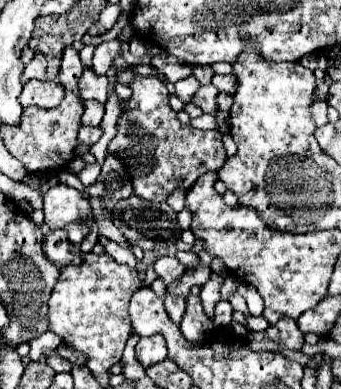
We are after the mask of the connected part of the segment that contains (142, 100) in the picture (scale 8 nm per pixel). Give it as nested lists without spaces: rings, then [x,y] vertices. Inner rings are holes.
[[[134,75],[128,85],[132,97],[122,101],[122,113],[116,125],[116,137],[108,143],[108,151],[120,151],[120,159],[132,167],[134,195],[146,201],[164,203],[176,189],[188,191],[206,171],[218,171],[228,159],[222,133],[200,131],[182,125],[168,103],[168,89],[156,75]]]

